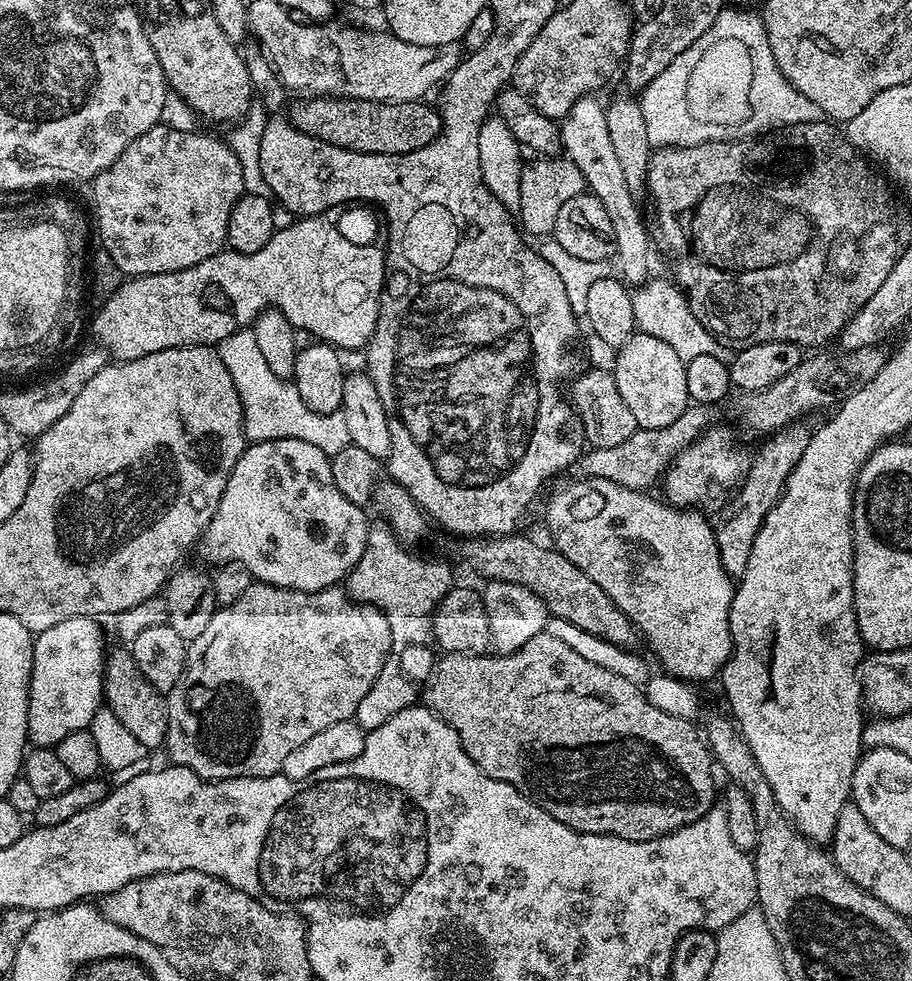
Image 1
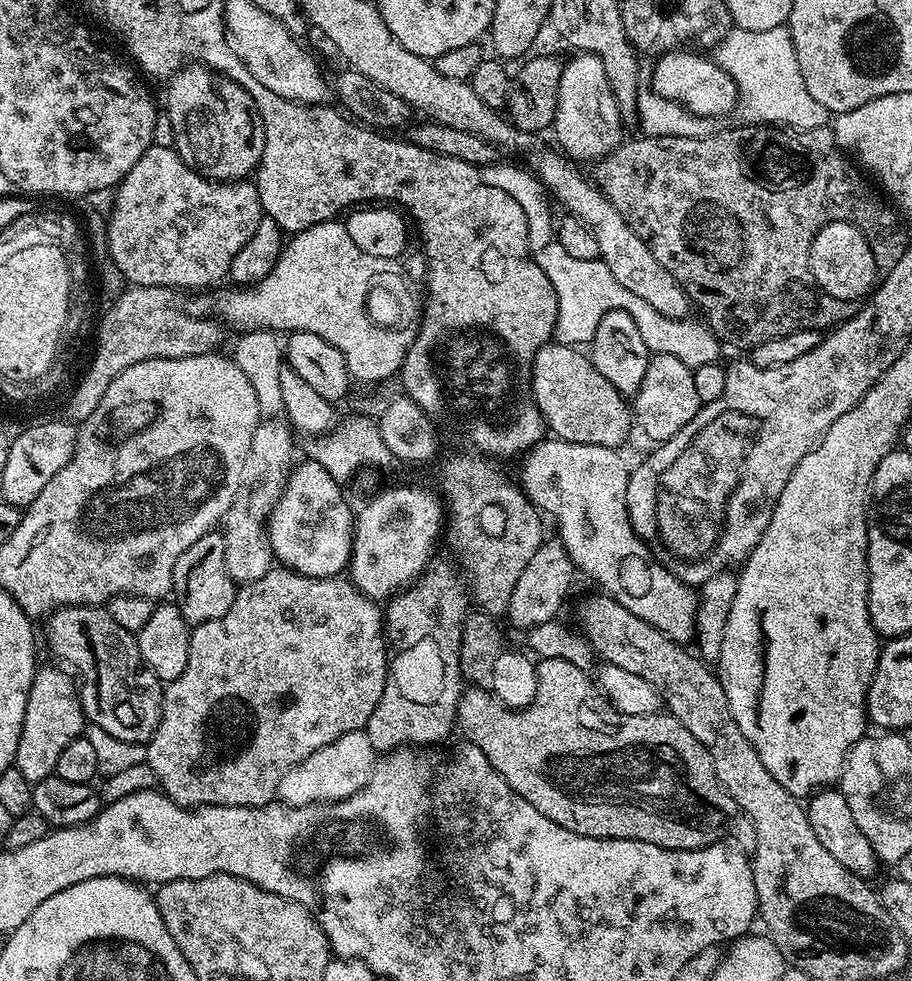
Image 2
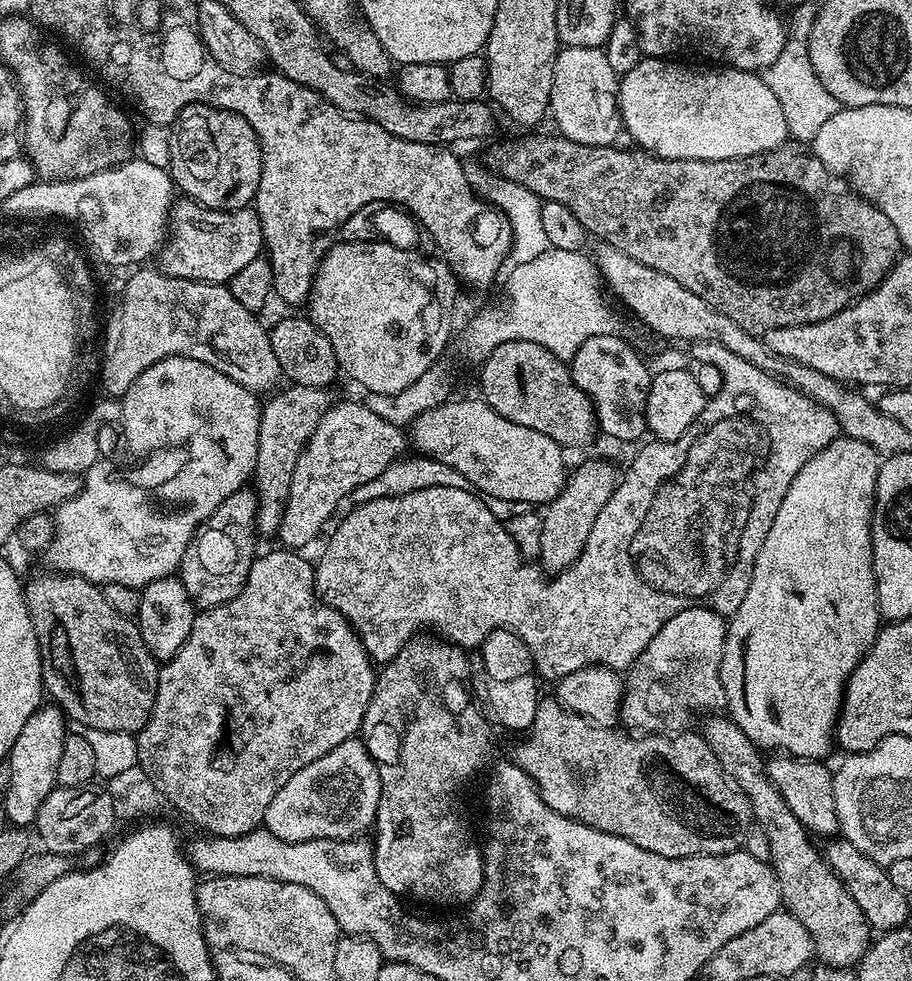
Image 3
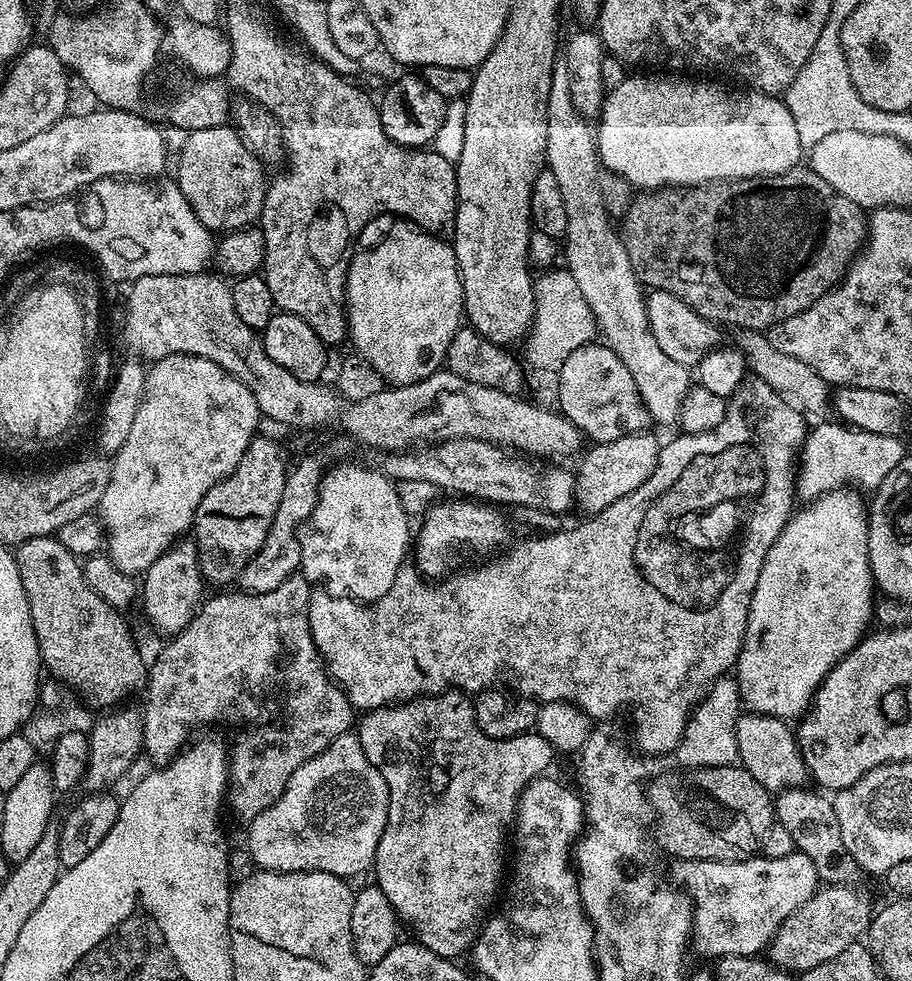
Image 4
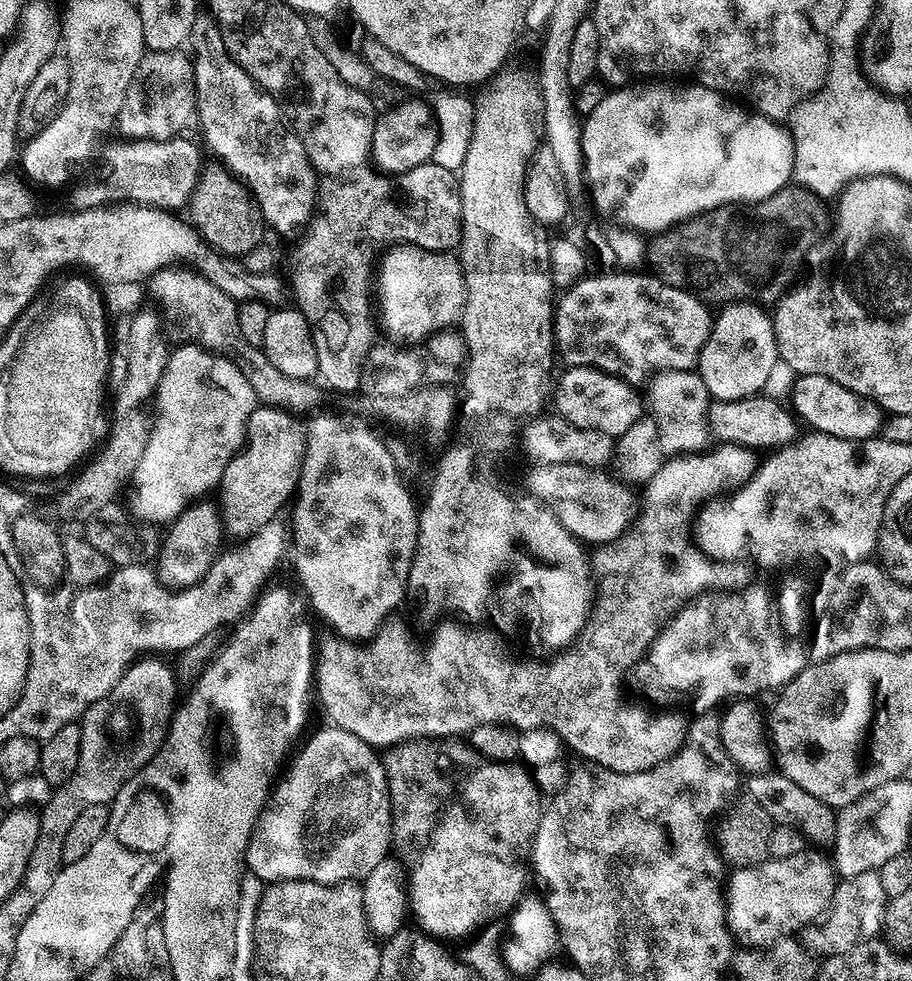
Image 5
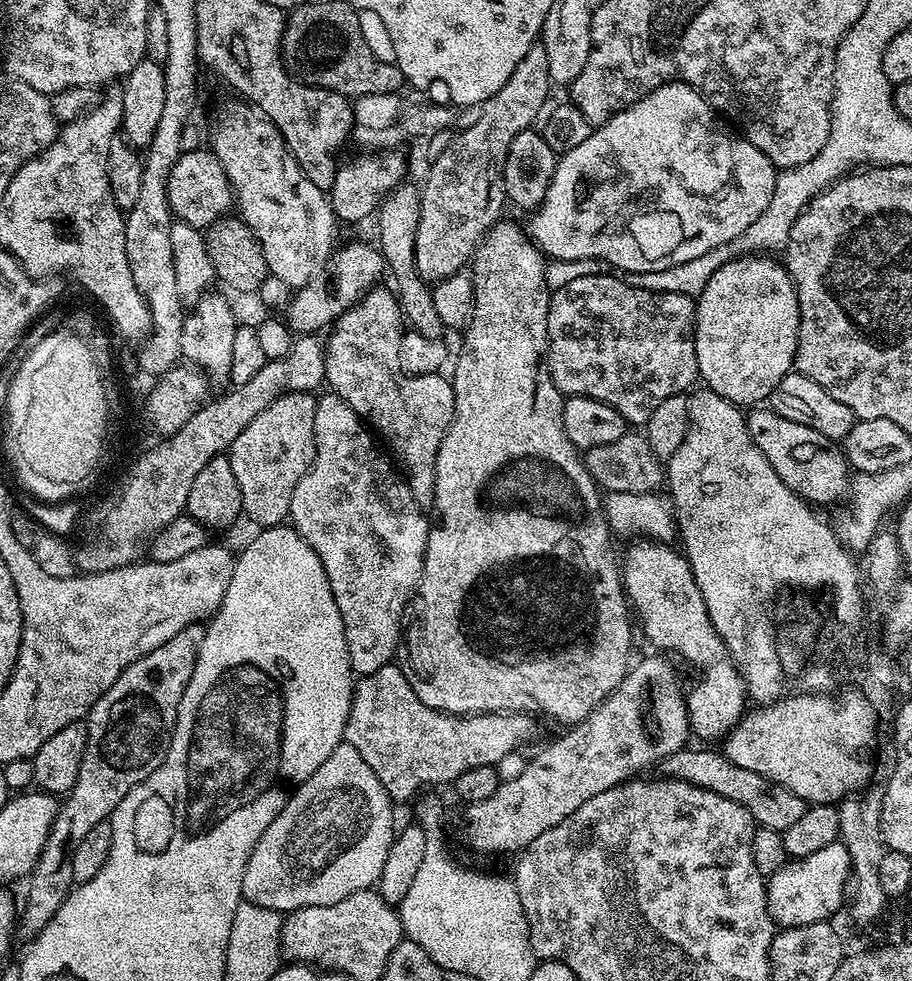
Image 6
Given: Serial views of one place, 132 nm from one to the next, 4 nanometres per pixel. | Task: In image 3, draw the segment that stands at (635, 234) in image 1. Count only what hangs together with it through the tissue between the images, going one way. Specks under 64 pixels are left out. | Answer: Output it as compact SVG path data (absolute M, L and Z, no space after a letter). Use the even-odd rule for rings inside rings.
M590 46L561 47L554 62L554 82L550 90L550 120L556 123L555 131L568 140L573 140L586 146L602 146L607 148L615 145L622 136L622 121L620 118L620 82L616 72L606 59L603 48Z

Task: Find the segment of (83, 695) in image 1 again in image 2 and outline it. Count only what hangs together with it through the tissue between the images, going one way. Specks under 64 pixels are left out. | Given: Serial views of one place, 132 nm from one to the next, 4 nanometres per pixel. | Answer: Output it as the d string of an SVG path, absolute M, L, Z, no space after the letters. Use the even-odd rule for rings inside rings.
M37 667L30 686L30 694L26 698L26 718L22 722L22 734L18 738L18 750L16 751L14 766L18 770L22 770L26 782L31 784L42 782L47 776L55 773L58 766L58 754L62 754L62 750L66 750L66 746L70 746L70 742L74 742L74 738L81 735L86 728L77 681L63 667L60 668Z

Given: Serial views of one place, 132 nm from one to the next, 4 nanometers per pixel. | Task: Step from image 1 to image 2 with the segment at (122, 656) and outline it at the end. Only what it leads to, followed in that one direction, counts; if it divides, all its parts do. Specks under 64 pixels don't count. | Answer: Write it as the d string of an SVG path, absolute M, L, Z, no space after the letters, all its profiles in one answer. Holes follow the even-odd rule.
M91 604L57 608L46 623L53 654L65 660L60 662L78 677L85 721L106 730L106 734L114 734L114 738L122 738L122 742L147 745L163 716L165 685L144 665L136 636L122 630L122 626L110 618L107 607Z

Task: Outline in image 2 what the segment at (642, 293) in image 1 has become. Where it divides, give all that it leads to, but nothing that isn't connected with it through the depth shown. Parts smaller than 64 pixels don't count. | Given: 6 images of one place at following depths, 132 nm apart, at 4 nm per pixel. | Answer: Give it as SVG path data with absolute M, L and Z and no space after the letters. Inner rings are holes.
M620 282L612 284L611 308L622 309L623 312L630 314L648 350L655 355L662 353L670 354L671 357L678 358L680 362L685 363L691 369L715 364L721 359L721 341L713 335L711 329L705 323L701 321L698 321L699 323L694 322L692 318L685 318L683 320L670 319L669 316L660 314L648 302L631 293Z

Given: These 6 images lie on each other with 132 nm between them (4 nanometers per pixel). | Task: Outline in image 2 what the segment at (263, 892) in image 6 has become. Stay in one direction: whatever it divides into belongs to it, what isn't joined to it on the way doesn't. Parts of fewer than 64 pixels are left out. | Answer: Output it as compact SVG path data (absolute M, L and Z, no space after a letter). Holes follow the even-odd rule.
M367 731L342 734L342 738L334 738L334 742L322 746L322 750L314 750L310 758L298 762L298 766L290 769L282 778L276 794L283 803L292 804L295 808L345 800L366 784L377 763L378 753L373 748Z

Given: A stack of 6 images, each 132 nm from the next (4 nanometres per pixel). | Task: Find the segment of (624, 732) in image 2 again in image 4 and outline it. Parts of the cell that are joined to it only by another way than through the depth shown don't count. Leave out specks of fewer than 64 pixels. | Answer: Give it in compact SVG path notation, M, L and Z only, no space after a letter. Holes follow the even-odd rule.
M727 764L726 766L718 766L717 768L693 768L680 776L660 776L652 784L652 789L647 789L646 795L654 813L654 828L660 833L657 834L656 840L670 852L677 861L681 860L717 860L718 862L734 862L735 860L747 860L748 857L757 855L762 846L762 838L766 838L766 830L770 830L770 826L774 823L774 796L767 788L762 786L762 782L758 782L758 778L754 778L754 774L750 774L743 766L736 764Z

